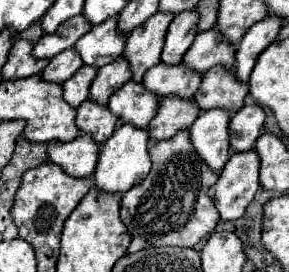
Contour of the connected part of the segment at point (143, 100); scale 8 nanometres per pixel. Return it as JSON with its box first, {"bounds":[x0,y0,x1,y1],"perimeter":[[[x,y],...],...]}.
{"bounds":[109,82,159,128],"perimeter":[[[127,82],[123,88],[119,88],[111,100],[109,110],[117,114],[121,124],[133,124],[135,128],[147,128],[147,124],[153,120],[155,110],[159,106],[159,100],[151,96],[141,84]]]}

